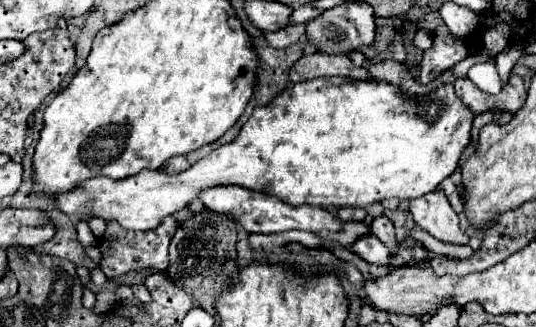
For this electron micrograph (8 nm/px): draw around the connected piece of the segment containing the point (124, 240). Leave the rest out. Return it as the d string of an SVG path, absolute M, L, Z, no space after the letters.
M167 216L161 220L161 224L153 230L125 230L117 222L109 222L105 234L99 238L99 250L101 250L101 270L107 278L117 278L121 274L127 274L131 270L141 268L157 268L165 270L169 266L169 244L179 228L179 222L173 216Z

